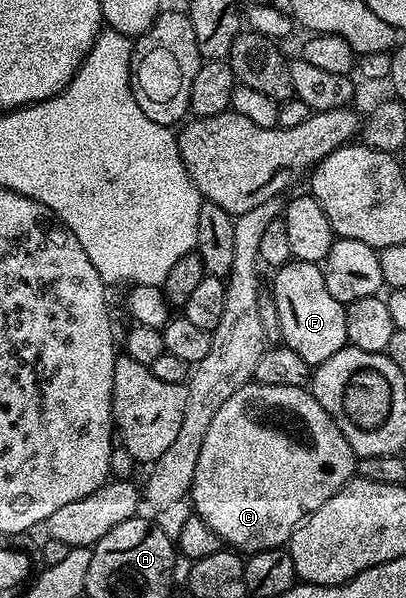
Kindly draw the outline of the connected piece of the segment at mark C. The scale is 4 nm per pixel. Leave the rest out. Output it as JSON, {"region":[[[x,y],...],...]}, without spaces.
{"region":[[[251,383],[240,387],[240,391],[236,391],[236,395],[224,399],[220,411],[216,411],[216,416],[213,417],[212,424],[208,427],[208,435],[204,435],[204,447],[200,447],[200,459],[196,463],[196,475],[192,479],[188,497],[192,502],[193,512],[200,519],[204,519],[204,523],[208,523],[208,527],[212,527],[212,531],[216,531],[216,535],[220,535],[222,542],[235,551],[249,555],[265,549],[285,546],[302,518],[307,513],[320,508],[332,495],[336,495],[336,491],[340,491],[342,486],[355,476],[355,473],[356,458],[348,439],[342,434],[340,427],[336,427],[336,423],[328,415],[328,411],[324,411],[324,407],[320,407],[320,403],[314,398],[313,392],[309,388],[272,387],[271,385]]]}

